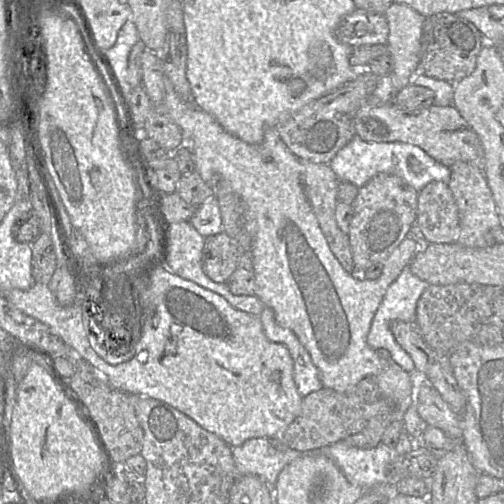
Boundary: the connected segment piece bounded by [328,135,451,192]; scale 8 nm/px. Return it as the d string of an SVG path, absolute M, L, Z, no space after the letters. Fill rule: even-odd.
M356 136L352 138L328 163L340 181L364 186L379 173L394 174L420 192L427 184L441 181L448 184L450 168L429 156L422 148L403 142L367 142Z

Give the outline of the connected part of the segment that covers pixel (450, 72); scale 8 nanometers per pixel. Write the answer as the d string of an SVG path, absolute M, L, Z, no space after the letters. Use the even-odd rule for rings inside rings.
M443 13L426 17L424 20L418 72L432 78L457 82L475 70L477 57L486 41L481 32L468 20L455 14Z

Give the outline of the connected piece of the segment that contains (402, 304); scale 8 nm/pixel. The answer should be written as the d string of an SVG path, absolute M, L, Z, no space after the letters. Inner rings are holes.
M409 265L404 267L397 279L388 287L372 320L370 331L367 336L367 343L372 349L378 350L384 348L388 350L393 361L409 373L415 371L415 363L411 356L397 343L390 326L395 320L401 320L407 323L415 322L417 302L429 285L429 283L414 275Z

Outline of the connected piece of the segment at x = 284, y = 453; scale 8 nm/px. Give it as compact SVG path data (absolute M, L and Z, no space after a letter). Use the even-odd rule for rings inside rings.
M252 438L240 446L231 447L235 466L239 475L256 475L269 486L274 486L280 472L293 460L301 457L302 452L287 447L280 439Z

